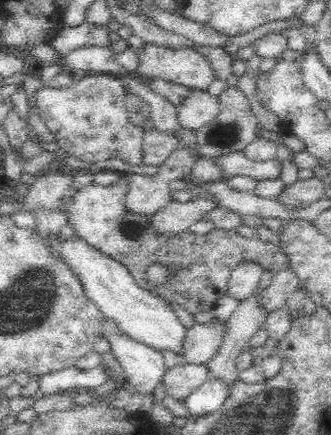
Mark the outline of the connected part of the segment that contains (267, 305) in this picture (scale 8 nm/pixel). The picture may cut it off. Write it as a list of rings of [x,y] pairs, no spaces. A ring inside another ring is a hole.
[[[286,264],[284,269],[273,274],[267,288],[256,292],[255,301],[265,309],[265,312],[274,312],[274,310],[285,307],[288,297],[298,287],[300,287],[298,277]]]

